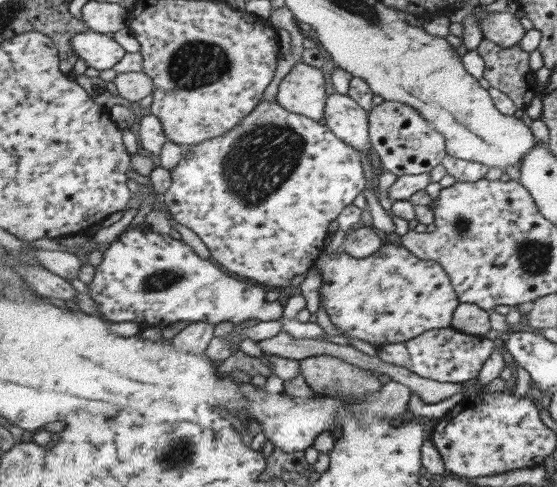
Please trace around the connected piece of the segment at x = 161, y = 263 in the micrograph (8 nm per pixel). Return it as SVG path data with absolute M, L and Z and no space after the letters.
M148 219L134 228L124 230L119 238L110 243L110 248L103 253L101 264L95 268L95 276L88 285L91 299L95 302L97 311L103 319L110 322L122 323L133 321L139 325L149 323L172 323L174 321L199 322L207 321L218 325L220 321L230 321L234 329L244 320L258 319L259 321L281 321L285 316L285 306L266 301L266 291L254 283L238 281L224 271L218 269L216 264L200 259L192 247L184 241L170 237L164 233L156 233L152 225L147 225Z

